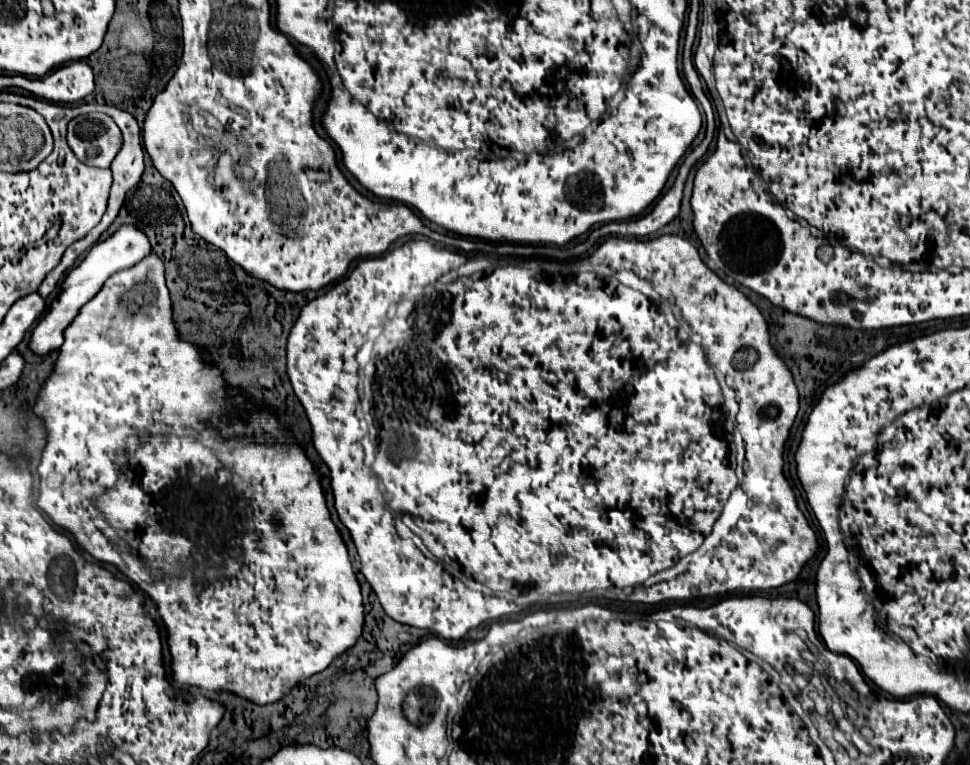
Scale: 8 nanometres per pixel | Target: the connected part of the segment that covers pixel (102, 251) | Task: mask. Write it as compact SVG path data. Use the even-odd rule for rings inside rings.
M121 225L107 241L97 243L87 257L81 261L81 265L77 265L75 269L69 271L69 275L65 277L59 295L53 299L49 313L37 323L33 337L31 337L31 349L39 355L47 355L53 349L59 349L63 345L63 333L65 329L71 325L71 321L77 317L79 309L93 299L99 289L103 287L103 283L117 271L133 267L135 263L139 263L147 253L151 251L151 243L147 241L147 237L143 237L143 233L139 233L139 229L135 229L135 225Z

